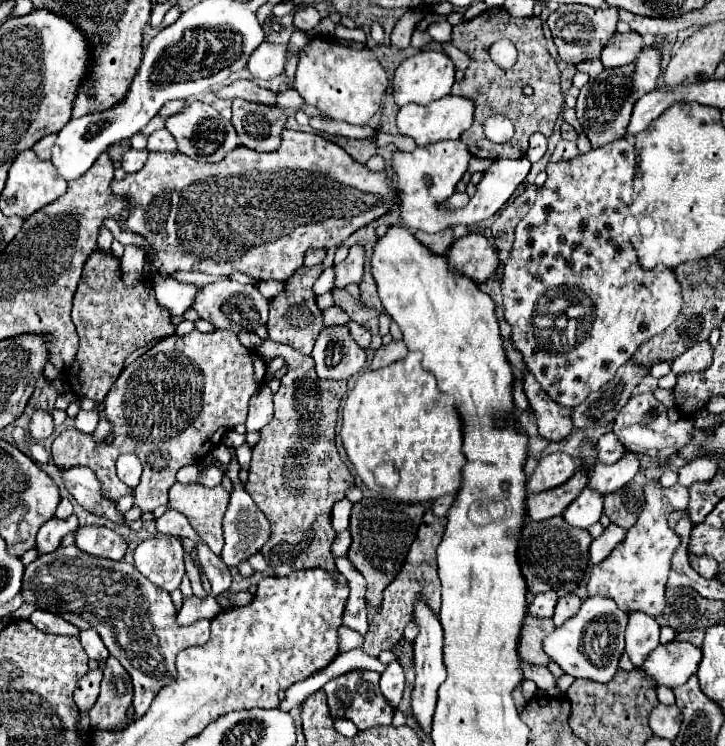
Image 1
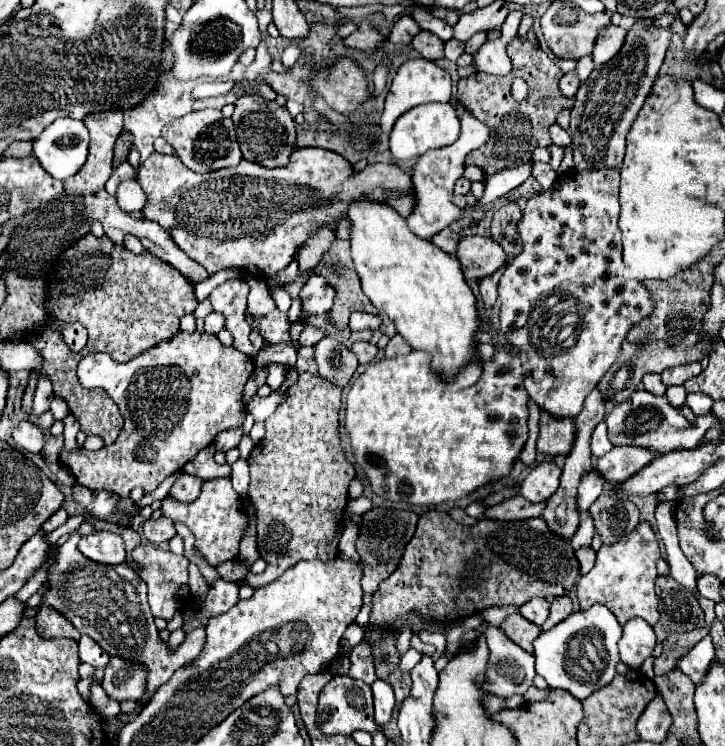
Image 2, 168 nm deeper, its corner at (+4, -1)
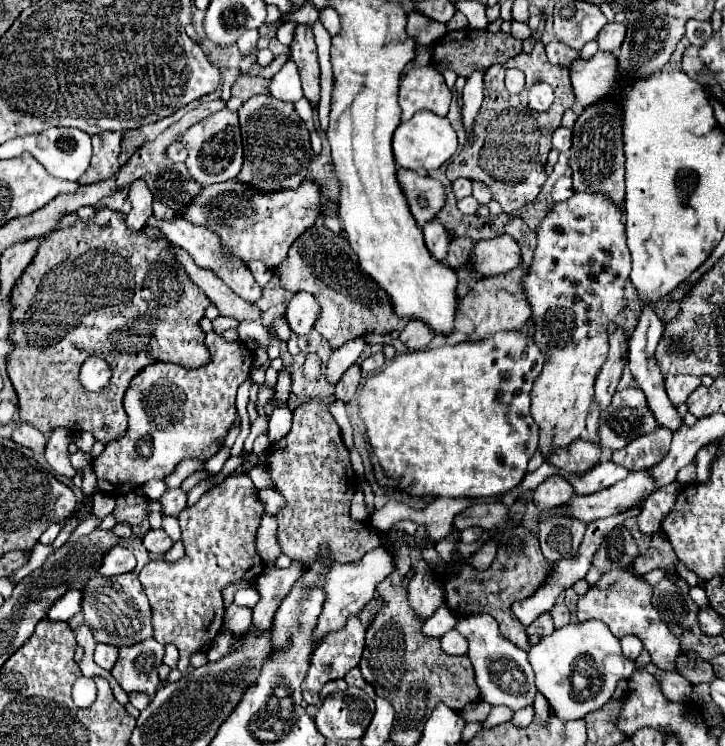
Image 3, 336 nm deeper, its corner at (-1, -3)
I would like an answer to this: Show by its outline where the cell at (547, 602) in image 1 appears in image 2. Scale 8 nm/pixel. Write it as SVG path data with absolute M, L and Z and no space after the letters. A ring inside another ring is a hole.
M535 597L535 599L527 601L527 605L521 605L519 613L521 613L527 621L531 621L531 623L535 623L535 625L541 627L541 625L545 623L547 615L549 615L549 603L547 603L545 599Z

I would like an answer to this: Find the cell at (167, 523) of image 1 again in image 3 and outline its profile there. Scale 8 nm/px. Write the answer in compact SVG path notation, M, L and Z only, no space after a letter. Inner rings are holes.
M150 529L150 531L144 535L142 543L144 543L144 547L146 547L150 553L156 553L156 555L166 553L166 551L174 545L174 541L168 537L168 533L166 533L164 529Z

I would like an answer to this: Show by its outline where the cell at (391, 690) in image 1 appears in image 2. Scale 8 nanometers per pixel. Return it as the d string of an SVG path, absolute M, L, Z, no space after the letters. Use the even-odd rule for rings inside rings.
M379 679L371 687L373 687L373 699L375 699L375 725L381 727L391 719L391 713L395 707L395 695L391 691L391 685Z

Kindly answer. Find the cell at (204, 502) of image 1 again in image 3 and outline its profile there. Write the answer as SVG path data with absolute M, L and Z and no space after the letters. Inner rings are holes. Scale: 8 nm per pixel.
M246 473L232 475L220 485L208 489L200 501L184 513L178 521L182 527L182 541L186 547L186 557L176 563L151 560L140 571L140 583L150 599L154 637L158 643L174 643L180 651L178 669L186 671L190 653L204 651L210 647L212 639L222 627L224 599L222 587L238 579L254 579L262 569L250 569L260 561L254 537L264 507L256 497L256 487Z

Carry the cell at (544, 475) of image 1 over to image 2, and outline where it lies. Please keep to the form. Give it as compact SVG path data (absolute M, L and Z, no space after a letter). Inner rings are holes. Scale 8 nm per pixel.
M543 461L525 477L517 493L531 503L543 503L557 491L559 477L561 469L553 461Z

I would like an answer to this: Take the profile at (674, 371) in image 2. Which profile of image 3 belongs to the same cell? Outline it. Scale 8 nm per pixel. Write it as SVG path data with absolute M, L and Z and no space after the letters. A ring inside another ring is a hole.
M676 375L666 377L666 393L674 405L680 405L688 399L688 395L700 385L700 377L692 375Z

